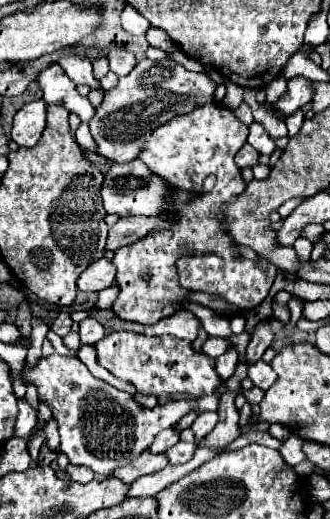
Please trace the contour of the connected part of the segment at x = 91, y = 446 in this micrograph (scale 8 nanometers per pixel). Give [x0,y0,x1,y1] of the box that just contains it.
[23,353,219,479]

